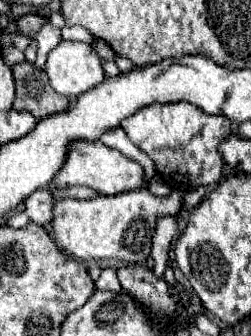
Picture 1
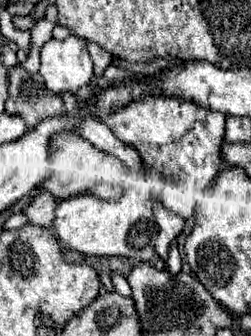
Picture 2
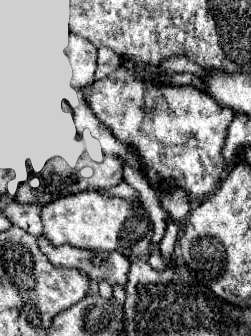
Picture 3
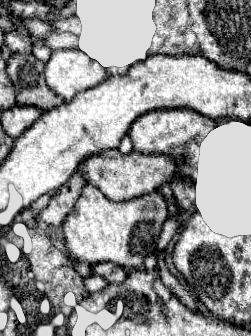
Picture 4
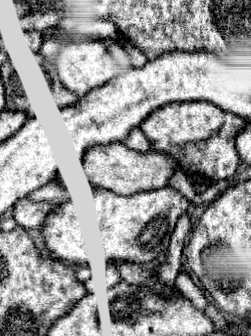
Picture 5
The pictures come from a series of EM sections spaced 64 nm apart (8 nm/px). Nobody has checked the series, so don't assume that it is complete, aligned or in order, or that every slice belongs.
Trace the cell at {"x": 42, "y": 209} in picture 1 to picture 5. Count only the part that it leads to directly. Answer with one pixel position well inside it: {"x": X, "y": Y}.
{"x": 30, "y": 216}

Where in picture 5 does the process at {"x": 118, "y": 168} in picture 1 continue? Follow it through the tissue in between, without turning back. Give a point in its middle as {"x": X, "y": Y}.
{"x": 125, "y": 171}

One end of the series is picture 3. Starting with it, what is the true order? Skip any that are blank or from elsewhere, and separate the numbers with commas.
3, 2, 1, 5, 4

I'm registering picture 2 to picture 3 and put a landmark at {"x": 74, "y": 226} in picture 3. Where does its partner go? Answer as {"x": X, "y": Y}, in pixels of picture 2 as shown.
{"x": 81, "y": 226}

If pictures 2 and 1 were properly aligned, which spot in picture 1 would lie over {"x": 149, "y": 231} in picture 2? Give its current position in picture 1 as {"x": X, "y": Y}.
{"x": 142, "y": 231}

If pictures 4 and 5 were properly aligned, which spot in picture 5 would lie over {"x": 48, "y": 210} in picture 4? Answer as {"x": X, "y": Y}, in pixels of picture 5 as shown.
{"x": 32, "y": 214}

